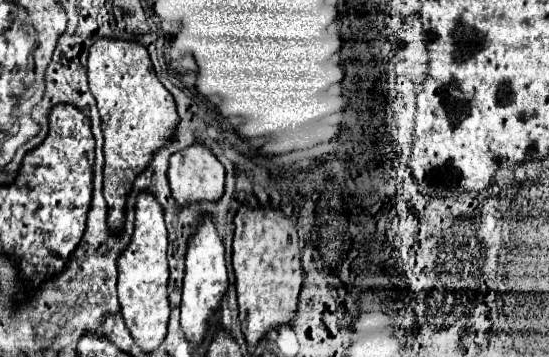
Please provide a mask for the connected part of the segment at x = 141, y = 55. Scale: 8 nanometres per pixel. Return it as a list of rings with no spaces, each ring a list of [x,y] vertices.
[[[97,39],[89,51],[89,87],[97,99],[101,129],[105,135],[105,165],[103,165],[103,197],[109,205],[109,227],[119,229],[125,209],[125,195],[139,171],[143,171],[153,151],[165,143],[177,123],[173,95],[161,85],[155,75],[149,51],[137,41]]]

